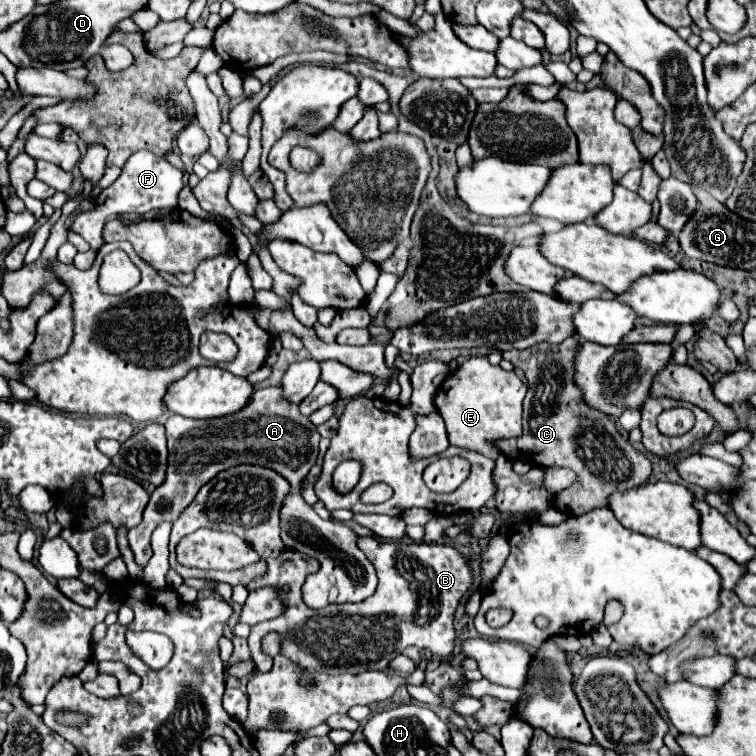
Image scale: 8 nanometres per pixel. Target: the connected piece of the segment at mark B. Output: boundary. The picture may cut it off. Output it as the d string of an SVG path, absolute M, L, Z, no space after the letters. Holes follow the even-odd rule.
M369 536L359 538L357 544L373 562L379 576L375 594L357 604L331 604L323 610L311 610L301 600L301 586L307 574L319 570L319 562L293 550L285 550L279 558L267 560L261 588L281 588L287 584L291 592L285 596L289 608L283 616L261 622L251 630L249 648L259 672L271 670L271 660L267 662L261 650L261 640L271 630L283 636L281 654L307 674L359 674L363 670L385 670L407 646L429 648L443 658L451 656L455 646L453 616L473 582L473 572L465 556L447 544L417 544L413 540L381 540ZM397 562L403 562L403 576L397 570Z

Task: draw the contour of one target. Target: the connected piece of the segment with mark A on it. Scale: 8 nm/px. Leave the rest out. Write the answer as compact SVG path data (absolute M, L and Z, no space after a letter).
M281 386L255 390L249 406L233 416L191 420L183 416L169 416L169 462L167 480L159 484L143 512L143 522L129 530L129 546L135 552L135 560L145 566L151 558L151 534L161 522L175 522L179 514L191 504L203 484L207 484L221 470L239 464L261 464L283 474L293 490L299 490L299 482L307 476L311 464L319 456L319 432L307 416L299 412L299 406L283 398Z

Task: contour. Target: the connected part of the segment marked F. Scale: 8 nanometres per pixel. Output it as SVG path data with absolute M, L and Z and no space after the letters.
M139 150L127 160L127 164L123 166L123 174L97 196L95 206L87 212L75 214L71 230L81 234L91 244L91 250L97 252L103 246L101 230L109 218L117 218L123 212L147 214L149 210L171 208L177 204L177 194L181 188L183 188L183 182L181 182L181 176L175 176L175 166L171 166L165 158L155 156L153 152Z

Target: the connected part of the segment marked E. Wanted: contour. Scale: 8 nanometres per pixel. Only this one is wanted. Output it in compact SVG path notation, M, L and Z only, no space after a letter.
M473 356L465 360L457 372L447 376L435 398L437 412L447 424L449 442L479 452L487 458L497 458L499 450L491 444L493 440L521 436L525 392L527 386L517 378L515 372L505 372L501 366L489 364L485 356Z

